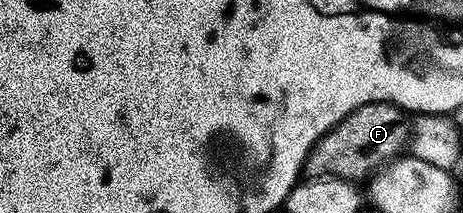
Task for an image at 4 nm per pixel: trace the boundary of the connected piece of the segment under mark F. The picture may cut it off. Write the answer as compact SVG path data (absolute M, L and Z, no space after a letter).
M390 102L361 105L322 136L302 166L306 179L339 178L352 182L368 179L382 166L399 158L410 145L411 126L400 107Z

